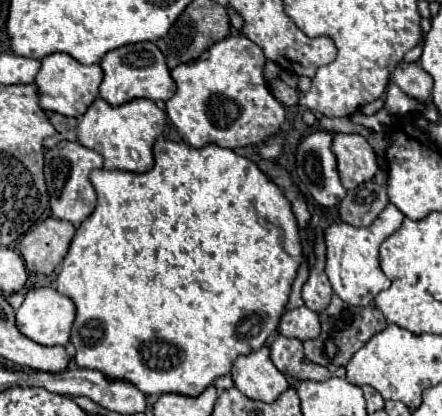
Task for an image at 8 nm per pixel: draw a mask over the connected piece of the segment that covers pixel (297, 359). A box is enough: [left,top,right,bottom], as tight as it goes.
[271,337,346,381]

